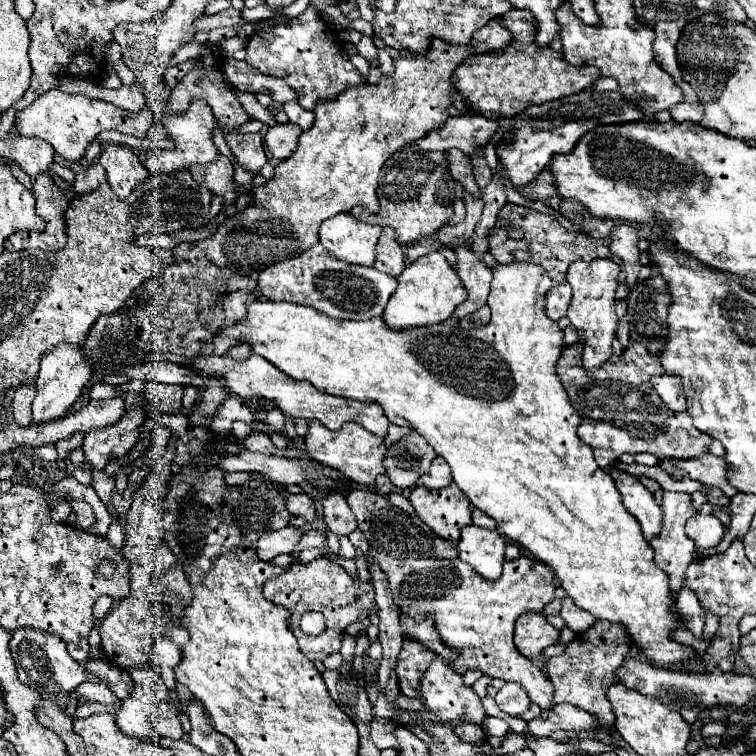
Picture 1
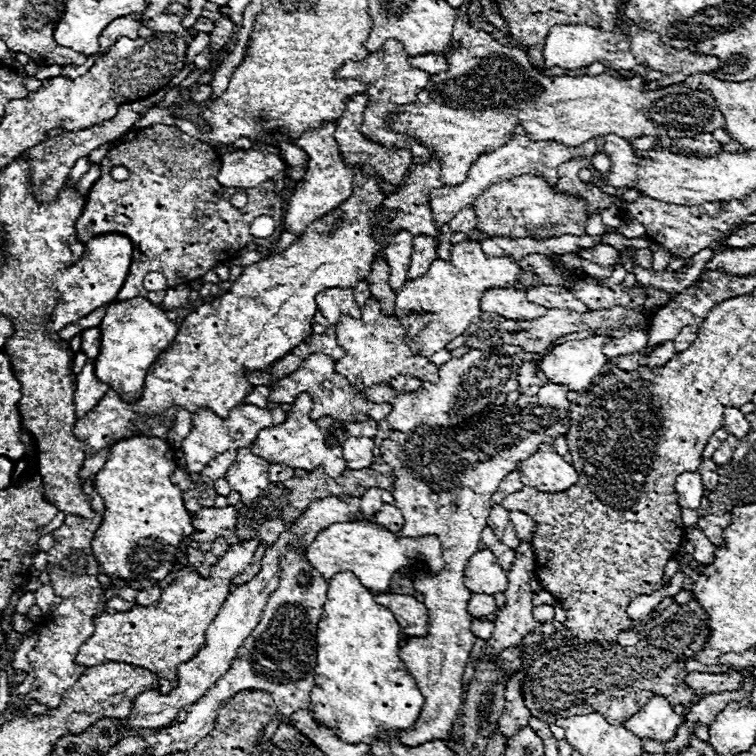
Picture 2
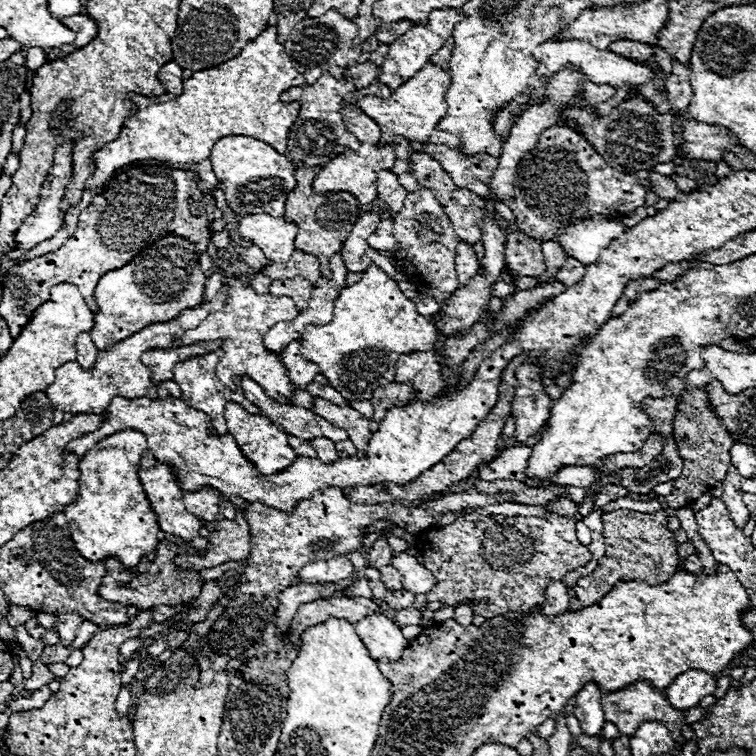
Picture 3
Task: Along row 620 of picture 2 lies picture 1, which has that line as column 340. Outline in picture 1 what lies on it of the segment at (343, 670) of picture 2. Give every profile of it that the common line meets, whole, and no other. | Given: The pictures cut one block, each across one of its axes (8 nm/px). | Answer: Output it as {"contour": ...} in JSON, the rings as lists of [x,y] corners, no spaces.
{"contour":[[[512,262],[512,264],[496,264],[492,268],[494,278],[492,278],[492,288],[490,288],[490,296],[488,296],[488,306],[492,310],[492,320],[488,326],[482,328],[474,328],[474,330],[464,330],[460,328],[452,318],[436,324],[436,326],[420,326],[420,328],[412,328],[412,330],[392,330],[388,326],[384,326],[382,318],[370,318],[370,320],[362,320],[362,322],[354,322],[354,320],[336,320],[336,318],[328,318],[326,314],[308,308],[308,306],[300,306],[300,304],[290,304],[290,302],[272,302],[272,300],[250,300],[246,302],[246,318],[242,322],[236,322],[230,328],[222,328],[216,332],[214,336],[214,354],[216,356],[224,356],[232,346],[246,342],[252,346],[252,352],[256,352],[258,356],[266,358],[268,362],[272,362],[278,370],[282,370],[286,376],[294,378],[294,380],[308,380],[314,388],[318,388],[320,392],[332,394],[332,396],[342,396],[342,398],[350,398],[350,400],[358,400],[358,402],[376,402],[378,406],[382,406],[384,416],[388,416],[388,420],[396,426],[406,426],[410,430],[416,430],[432,448],[438,456],[442,456],[448,466],[452,468],[452,478],[454,482],[460,486],[460,490],[466,494],[466,498],[470,500],[472,506],[476,506],[478,510],[482,510],[484,514],[488,514],[490,518],[496,520],[498,524],[498,532],[502,532],[506,538],[514,540],[516,544],[522,544],[526,550],[532,552],[532,556],[550,566],[556,572],[558,584],[566,590],[566,594],[574,600],[574,604],[586,612],[590,612],[592,616],[600,618],[600,620],[608,620],[608,622],[622,622],[630,634],[630,638],[634,640],[634,644],[646,652],[646,658],[662,668],[672,668],[672,666],[680,666],[684,662],[688,662],[694,656],[692,648],[686,648],[682,644],[672,642],[670,630],[674,628],[682,628],[682,622],[678,620],[678,616],[674,614],[674,604],[672,604],[672,596],[668,590],[668,574],[664,574],[656,564],[654,564],[654,552],[648,546],[648,542],[642,536],[640,524],[636,522],[636,518],[622,506],[620,494],[614,486],[614,480],[608,476],[606,470],[602,470],[594,456],[592,456],[592,448],[582,444],[580,438],[576,436],[576,430],[582,422],[580,414],[572,408],[570,398],[564,390],[564,384],[560,382],[558,374],[556,374],[556,362],[562,354],[564,348],[564,332],[558,328],[558,324],[554,320],[550,320],[546,316],[546,306],[544,306],[544,296],[546,292],[554,286],[552,278],[548,276],[548,272],[544,272],[544,268],[540,264],[532,264],[532,262]]]}

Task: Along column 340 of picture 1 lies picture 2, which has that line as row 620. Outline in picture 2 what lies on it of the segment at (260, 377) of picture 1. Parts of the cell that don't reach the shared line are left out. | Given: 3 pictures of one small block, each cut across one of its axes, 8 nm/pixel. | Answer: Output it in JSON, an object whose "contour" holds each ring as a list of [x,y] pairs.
{"contour":[[[382,592],[376,594],[376,602],[386,606],[402,626],[406,636],[426,636],[428,634],[428,610],[414,596]]]}

